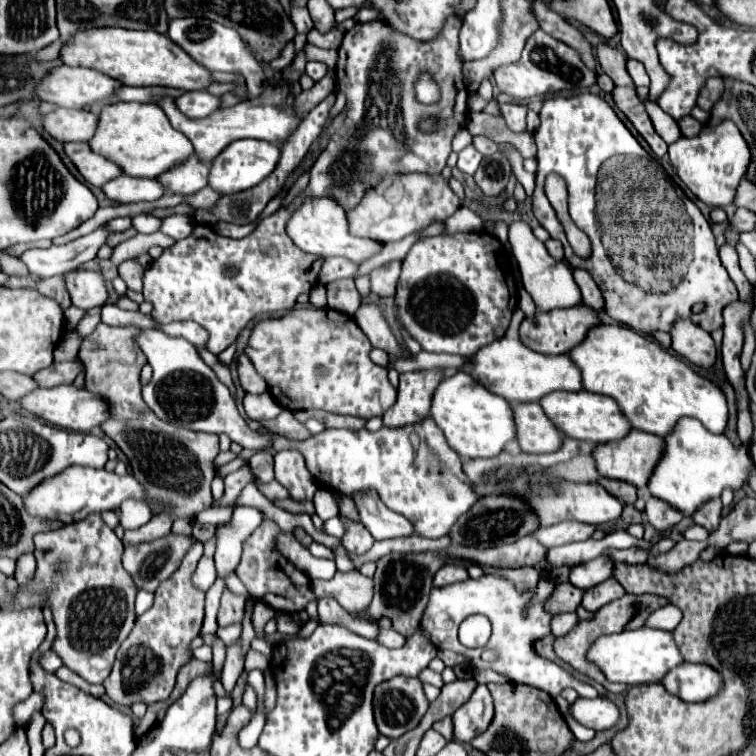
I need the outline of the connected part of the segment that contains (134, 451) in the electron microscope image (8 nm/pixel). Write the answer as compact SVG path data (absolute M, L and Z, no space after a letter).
M98 323L94 333L82 341L78 351L78 359L86 369L86 389L106 399L110 419L114 423L102 423L100 429L124 451L130 461L132 475L146 489L148 497L164 503L164 511L160 515L152 515L146 525L126 531L122 539L124 543L142 543L164 537L174 519L194 517L196 513L208 509L212 505L212 501L208 501L208 467L212 469L212 459L218 455L216 435L174 427L160 421L152 409L144 405L140 393L140 367L146 363L146 357L134 343L136 331L140 329Z

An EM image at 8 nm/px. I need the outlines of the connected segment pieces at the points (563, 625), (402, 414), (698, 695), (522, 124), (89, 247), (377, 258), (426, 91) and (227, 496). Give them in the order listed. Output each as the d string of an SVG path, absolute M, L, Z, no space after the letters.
M562 613L554 615L550 625L552 625L552 635L554 637L562 637L564 633L568 633L572 629L572 625L576 625L578 617L562 617Z
M440 369L402 373L398 399L392 409L382 415L384 427L406 427L426 419L430 415L430 401L438 381L442 381Z
M682 661L674 669L670 669L660 679L660 683L668 693L690 703L714 697L722 685L720 675L710 665L688 663L688 661Z
M504 103L500 105L502 117L506 119L506 125L514 133L524 133L526 131L526 105L514 105L514 103Z
M116 217L100 225L90 235L70 241L66 245L52 245L48 249L28 249L26 253L22 253L22 261L28 265L28 271L38 273L44 279L62 275L94 259L110 233L120 233L130 227L132 227L132 217Z
M422 229L416 231L414 235L404 237L402 241L396 241L396 243L388 243L388 245L384 245L380 253L376 253L374 257L370 257L368 261L364 261L364 263L360 265L354 276L354 280L360 276L369 274L376 265L384 265L384 263L388 263L388 261L392 261L392 259L404 259L406 253L410 251L410 247L412 247L412 245L416 243L416 239L420 237L420 233L422 233Z
M422 75L420 81L416 83L416 97L422 103L434 103L438 101L438 85L430 79L430 75Z
M244 463L238 471L226 475L224 479L224 485L226 485L226 491L224 491L224 497L218 501L218 505L230 505L236 501L236 497L240 495L242 487L246 487L248 483L254 483L254 475L250 471L250 465Z

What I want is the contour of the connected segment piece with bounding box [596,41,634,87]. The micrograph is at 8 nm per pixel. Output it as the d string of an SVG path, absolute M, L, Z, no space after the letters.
M600 43L596 47L596 59L602 67L602 71L612 77L612 81L616 85L624 85L624 87L634 87L634 81L630 79L628 71L626 71L626 63L628 57L622 48L612 47L608 43Z

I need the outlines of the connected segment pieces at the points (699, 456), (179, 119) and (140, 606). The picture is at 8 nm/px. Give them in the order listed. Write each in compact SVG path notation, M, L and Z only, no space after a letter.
M682 417L664 437L664 453L656 463L652 477L648 479L648 491L690 517L702 503L710 501L712 497L720 497L724 487L744 487L748 481L748 469L752 465L754 463L746 445L734 449L734 445L724 435L708 433L700 421Z
M270 65L261 66L268 81L268 86L262 91L262 95L258 95L254 99L248 99L248 101L242 101L242 103L236 103L234 107L218 109L216 113L212 113L204 119L184 117L176 109L172 97L164 97L158 103L162 107L162 111L166 113L166 117L170 119L170 123L190 139L190 143L194 145L194 153L200 159L200 163L210 163L232 141L238 141L238 139L264 139L264 141L270 141L270 143L278 143L280 139L286 139L290 133L296 131L300 121L296 117L288 85L282 79L280 72L273 71Z
M138 591L138 597L136 597L136 615L144 613L146 609L150 609L152 607L152 599L154 599L154 593Z

